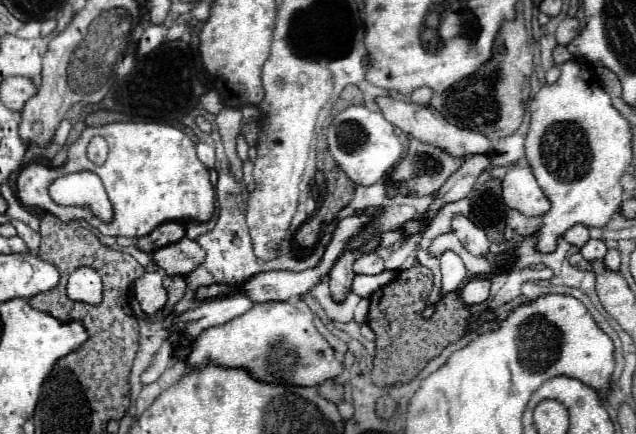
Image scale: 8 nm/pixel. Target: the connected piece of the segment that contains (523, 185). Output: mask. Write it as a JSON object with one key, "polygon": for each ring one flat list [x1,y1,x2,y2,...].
{"polygon":[[512,165,502,179,504,203,522,215,544,215,550,207,548,197,538,185,528,165]]}

